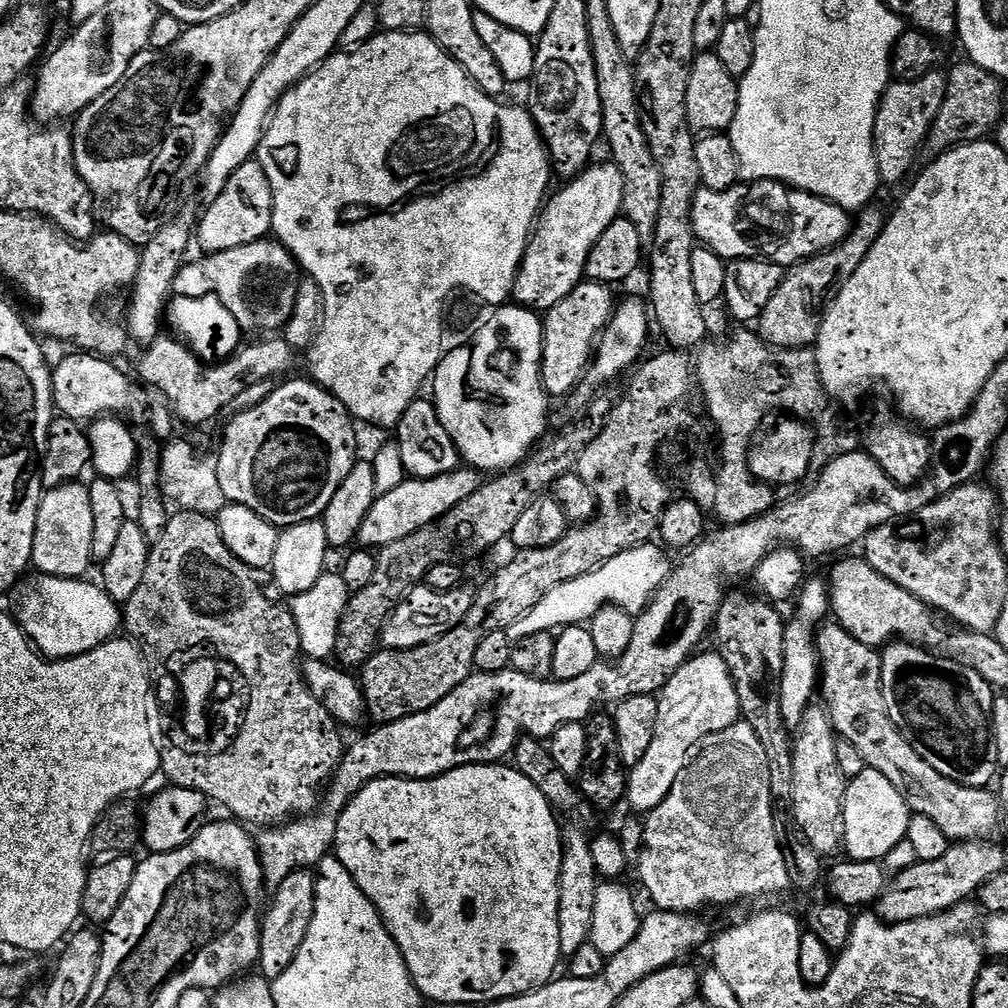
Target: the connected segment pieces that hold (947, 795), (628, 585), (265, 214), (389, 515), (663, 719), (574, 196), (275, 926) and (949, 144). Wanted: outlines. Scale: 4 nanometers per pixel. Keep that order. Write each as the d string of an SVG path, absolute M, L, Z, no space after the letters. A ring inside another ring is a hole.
M828 622L817 631L816 654L818 668L822 673L822 696L824 692L822 704L832 720L832 729L835 730L839 739L850 742L850 746L854 746L854 750L862 754L864 766L878 770L878 774L883 774L890 782L890 786L894 786L894 790L902 794L909 809L915 815L930 818L930 822L936 823L938 830L942 830L942 834L946 834L949 841L976 842L981 838L991 837L988 835L995 830L996 823L1000 820L1000 811L1002 811L997 797L993 793L991 796L988 788L962 786L938 774L938 770L934 770L934 766L930 766L930 762L926 762L926 758L922 758L922 754L918 754L918 750L914 750L914 746L906 742L898 726L894 726L886 710L886 698L882 694L880 652L858 642L858 638L851 636L846 629L840 627L839 623Z
M655 543L640 544L637 548L618 554L618 558L610 558L602 566L598 566L590 574L582 574L582 578L574 578L570 582L562 582L562 586L554 586L546 598L534 606L518 622L506 629L513 642L526 638L530 634L563 630L569 626L580 626L591 621L594 614L607 604L617 604L622 610L639 614L648 607L656 591L666 582L670 571L669 553ZM668 555L668 556L667 556Z
M254 158L246 161L226 182L225 189L216 200L211 201L207 211L199 217L198 242L205 253L234 250L255 240L263 240L272 232L272 207L274 198L266 170Z
M459 466L438 477L405 478L389 493L377 495L370 506L370 514L366 514L356 535L359 547L364 550L379 550L390 546L390 542L402 542L402 538L410 538L410 534L432 527L447 512L454 510L458 502L466 502L470 494L480 489L481 483L481 473L471 466Z
M711 651L705 656L693 655L658 693L660 705L654 742L650 742L646 758L642 758L642 762L628 772L626 804L636 812L653 812L670 794L678 774L688 767L690 757L704 743L704 739L734 726L741 719L738 690L730 670L719 651Z
M593 162L578 176L571 177L561 192L553 191L547 197L546 203L530 233L528 249L524 255L521 267L520 281L517 281L514 296L519 307L531 308L537 314L543 314L553 308L566 294L570 294L585 279L588 270L590 250L594 250L594 242L602 238L602 234L610 227L610 222L621 219L624 210L624 195L626 182L622 178L622 170L611 162L599 164Z
M311 871L291 872L280 884L275 885L270 903L262 917L260 925L260 959L259 975L267 980L277 980L286 974L306 938L306 930L310 930L310 918L314 918L314 902L316 901L316 878Z
M971 62L963 63L954 65L952 72L947 73L946 98L942 102L942 110L938 110L938 118L934 118L926 141L927 151L932 151L932 154L985 139L1006 114L1005 85L1002 81L982 66Z

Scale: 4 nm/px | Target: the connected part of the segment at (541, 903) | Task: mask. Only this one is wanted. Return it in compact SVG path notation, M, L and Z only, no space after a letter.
M497 762L494 764L467 764L461 768L450 770L446 774L436 776L433 780L402 780L399 778L385 778L370 782L363 788L344 807L344 812L340 815L340 821L336 827L336 842L334 845L334 854L342 862L342 866L346 866L346 870L350 870L350 874L354 878L354 882L358 882L358 886L362 890L362 894L366 894L366 898L370 898L370 902L380 911L380 917L384 919L384 924L388 928L388 932L394 938L394 942L400 947L402 958L406 962L406 966L412 975L412 983L415 984L421 997L432 1000L437 1000L440 1004L480 1004L486 1006L492 1000L501 1000L502 998L510 998L511 996L521 996L523 992L531 992L534 988L539 988L540 985L548 983L553 979L555 970L559 964L562 964L560 955L560 943L558 942L558 874L562 870L562 824L559 824L557 813L548 804L546 798L542 794L542 790L534 786L530 782L530 778L526 778L514 766L507 768L507 763Z

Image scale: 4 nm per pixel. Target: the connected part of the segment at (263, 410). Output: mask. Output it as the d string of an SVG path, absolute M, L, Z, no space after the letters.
M303 379L281 383L266 402L254 406L254 410L231 417L224 428L220 457L216 456L214 460L227 503L246 506L281 530L307 520L321 519L326 506L330 506L330 498L338 494L338 486L346 482L346 474L350 474L358 462L356 432L352 429L354 417L337 396L311 379Z

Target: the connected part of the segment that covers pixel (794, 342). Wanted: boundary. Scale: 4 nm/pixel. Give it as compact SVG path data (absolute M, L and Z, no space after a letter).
M869 206L857 215L860 216L857 220L855 217L848 237L841 244L803 260L801 264L791 265L785 271L784 280L778 290L774 290L774 298L770 298L766 310L762 310L760 315L758 335L761 340L774 348L807 348L815 345L816 336L820 332L820 321L824 319L824 309L840 291L842 278L852 276L854 270L858 270L882 234L886 212L876 207Z

